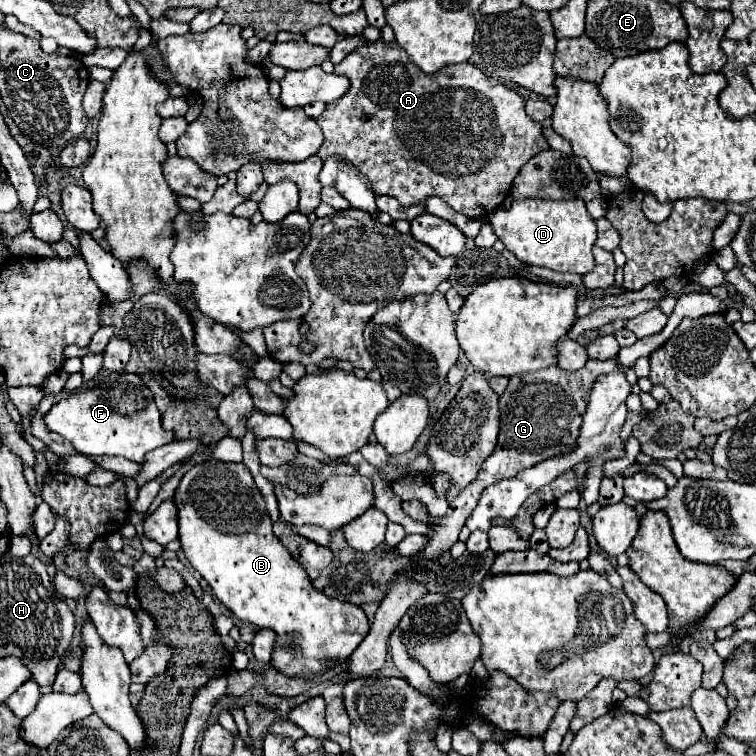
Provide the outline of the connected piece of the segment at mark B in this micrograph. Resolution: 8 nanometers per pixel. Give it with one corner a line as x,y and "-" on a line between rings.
202,462
192,466
180,480
180,486
176,488
174,494
174,504
178,510
178,540
182,544
184,556
188,558
188,562
192,564
192,568
198,568
198,574
208,582
208,586
212,588
212,592
216,594
216,598
234,614
238,616
242,622
250,622
256,624
258,628
270,628
276,632
276,656
272,656
272,666
280,668
280,672
288,674
288,676
308,676
308,672
324,672
324,668
328,668
328,664
336,664
336,660
346,660
356,646
360,644
360,640
364,640
364,636
368,634
368,618
364,614
364,610
356,604
348,604
348,602
340,602
340,600
332,600
328,596
324,596
322,592
318,594
316,588
312,588
312,582
308,580
308,574
304,572
304,568
300,568
300,564
296,564
296,560
292,560
292,556
288,556
286,548
280,544
280,540
276,540
274,532
272,532
272,520
266,514
266,504
264,498
260,494
260,490
256,488
252,474
248,472
248,468
244,468
244,464
232,464
232,462

